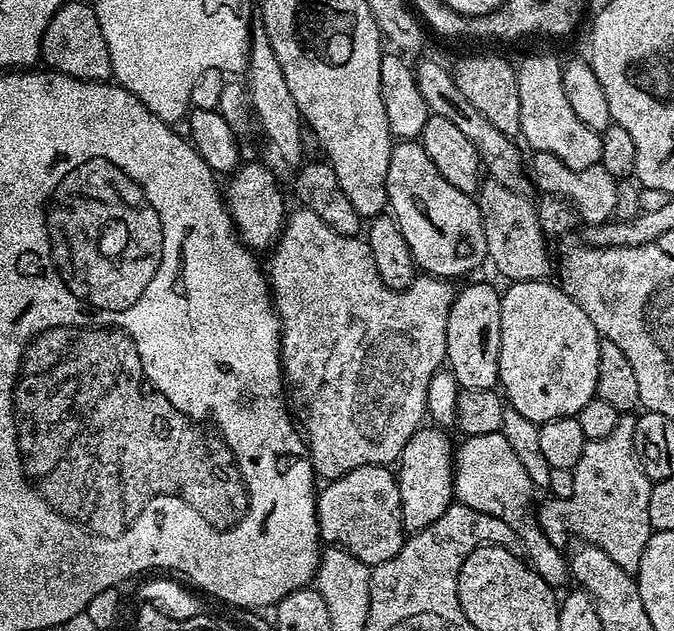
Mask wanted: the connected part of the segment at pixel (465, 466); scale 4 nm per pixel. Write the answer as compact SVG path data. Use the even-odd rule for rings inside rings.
M501 431L465 437L462 442L457 445L453 455L454 498L457 503L501 518L518 536L527 563L547 585L558 590L566 582L569 583L569 561L565 553L546 537L540 528L534 504L532 508L532 494L535 494L536 487Z

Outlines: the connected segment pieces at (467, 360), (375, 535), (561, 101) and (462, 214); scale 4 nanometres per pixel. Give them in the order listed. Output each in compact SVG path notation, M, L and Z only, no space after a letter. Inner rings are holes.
M468 284L464 289L461 287L459 291L457 291L454 302L450 306L450 314L448 315L446 330L444 331L444 341L446 342L446 364L461 389L495 389L497 387L500 378L500 298L501 293L499 291L495 292L488 284Z
M363 464L337 480L327 481L319 489L316 497L316 522L320 528L320 539L325 545L346 549L354 558L364 564L375 566L394 558L406 539L403 526L402 506L399 502L399 482L397 473L383 464Z
M536 52L516 68L518 82L518 114L520 136L536 152L545 152L565 164L568 172L586 170L600 162L602 142L600 132L582 122L563 90L564 64L548 52Z
M419 139L393 143L384 185L390 215L395 218L398 230L402 230L402 238L406 238L406 246L410 246L410 254L421 273L441 278L464 276L488 260L486 236L483 234L483 220L477 201L469 193L458 190L458 186L450 186L450 182L438 174L438 166L430 162L430 154L426 154Z

